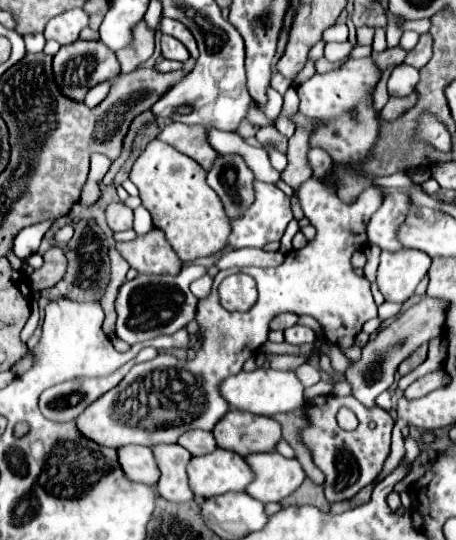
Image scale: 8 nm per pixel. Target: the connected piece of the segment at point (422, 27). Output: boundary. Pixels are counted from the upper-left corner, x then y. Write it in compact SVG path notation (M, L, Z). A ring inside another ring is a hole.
M422 19L422 21L404 21L404 23L400 23L400 27L402 27L402 31L416 31L416 33L428 33L428 29L430 29L430 21L428 19Z

